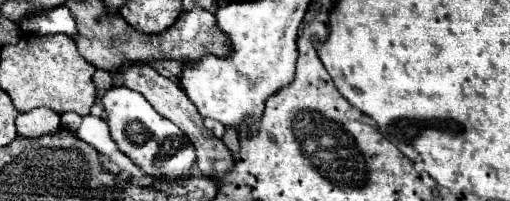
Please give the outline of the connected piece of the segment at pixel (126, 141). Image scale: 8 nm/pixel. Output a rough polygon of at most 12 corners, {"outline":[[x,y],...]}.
{"outline":[[142,94],[102,98],[110,136],[156,180],[192,176],[196,150]]}

